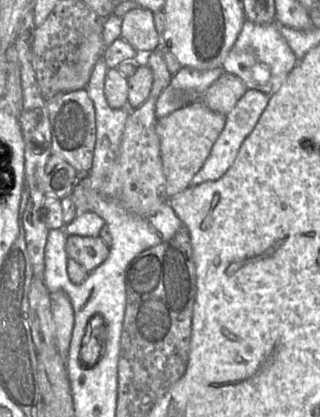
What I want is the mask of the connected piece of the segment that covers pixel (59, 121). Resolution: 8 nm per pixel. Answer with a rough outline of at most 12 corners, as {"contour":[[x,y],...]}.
{"contour":[[85,89],[46,99],[51,154],[89,172],[95,109]]}

